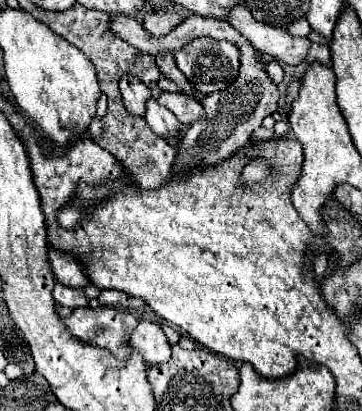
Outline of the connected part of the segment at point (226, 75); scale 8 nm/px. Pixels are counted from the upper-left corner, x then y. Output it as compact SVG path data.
M209 37L193 39L185 49L175 53L175 61L177 67L189 79L189 83L203 95L211 95L215 91L227 89L227 85L235 81L235 77L239 77L239 49L229 41L215 41Z

